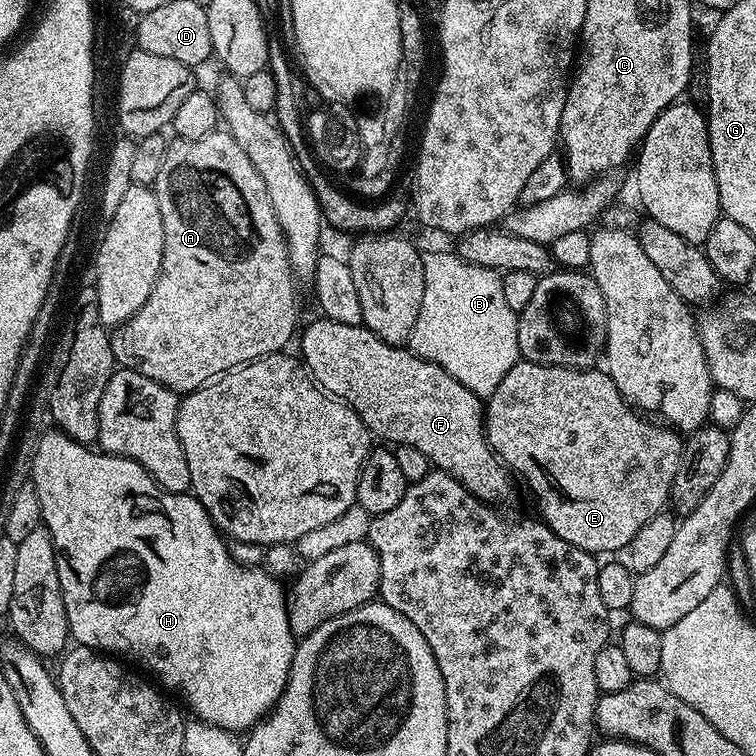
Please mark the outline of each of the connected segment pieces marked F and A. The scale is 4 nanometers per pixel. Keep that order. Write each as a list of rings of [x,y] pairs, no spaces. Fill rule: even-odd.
[[[319,318],[308,329],[301,331],[298,336],[298,344],[300,340],[300,352],[302,363],[305,368],[312,374],[312,379],[324,389],[325,392],[331,394],[337,400],[343,400],[344,403],[349,404],[356,413],[359,414],[360,420],[365,424],[372,433],[373,437],[380,436],[389,445],[395,446],[398,444],[405,444],[406,446],[414,446],[418,450],[422,450],[422,454],[426,454],[429,465],[433,469],[445,472],[454,477],[458,482],[462,482],[462,486],[466,486],[466,490],[470,490],[470,494],[474,494],[480,500],[484,500],[487,504],[493,506],[504,506],[504,503],[515,494],[516,488],[512,485],[514,481],[513,473],[509,472],[504,467],[500,457],[492,451],[492,447],[488,444],[488,436],[484,432],[484,410],[485,405],[482,403],[481,397],[475,396],[470,390],[466,390],[466,386],[462,386],[462,382],[458,382],[458,378],[454,378],[450,374],[446,374],[446,370],[442,370],[442,366],[438,366],[429,360],[423,360],[421,356],[416,356],[411,350],[404,346],[397,346],[394,344],[387,344],[382,338],[378,338],[363,326],[346,326],[342,322],[334,322],[327,318]]]
[[[226,130],[211,132],[206,134],[206,138],[197,140],[173,139],[166,150],[166,159],[162,162],[162,170],[156,179],[154,191],[158,198],[158,210],[162,210],[164,231],[162,266],[154,282],[154,290],[150,290],[150,298],[146,298],[143,306],[125,324],[117,324],[111,329],[113,361],[121,368],[129,368],[166,386],[172,392],[187,394],[240,367],[241,364],[248,364],[263,356],[272,356],[275,352],[285,351],[289,347],[287,344],[291,340],[293,343],[298,332],[298,327],[296,328],[296,319],[300,316],[300,304],[296,301],[298,284],[292,275],[284,231],[278,226],[274,206],[270,206],[270,194],[266,194],[266,182],[262,182],[258,170],[254,170],[254,162],[246,158],[242,146],[238,146],[238,142],[234,142],[234,138]]]

